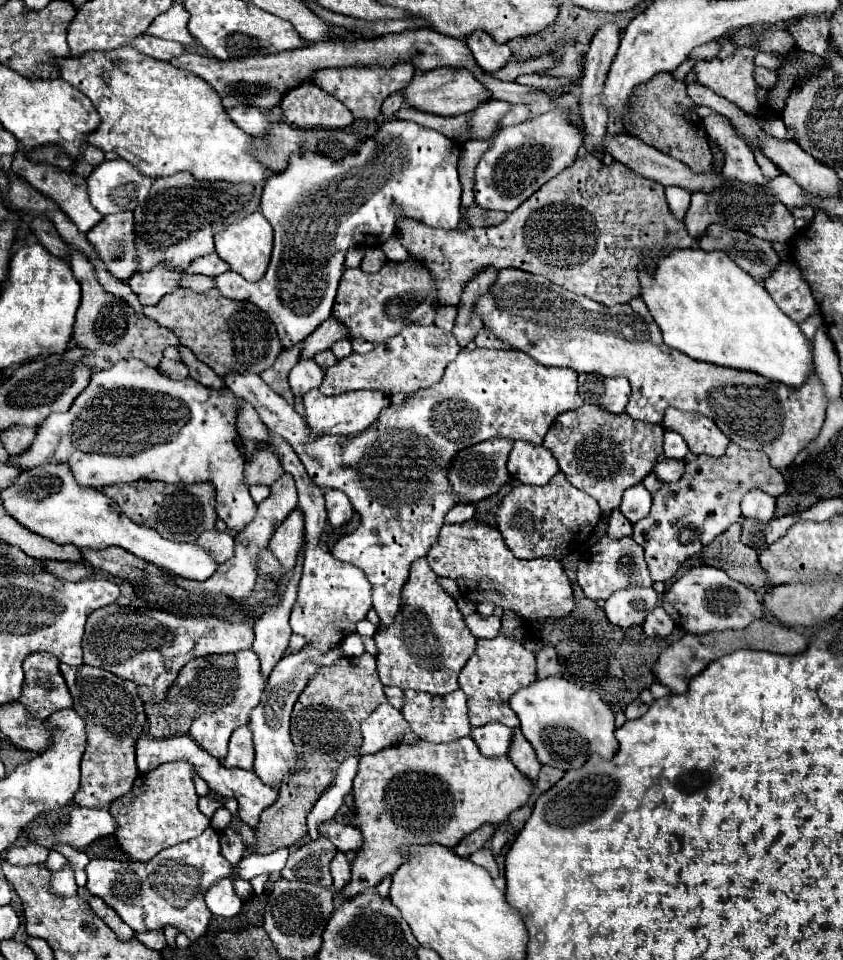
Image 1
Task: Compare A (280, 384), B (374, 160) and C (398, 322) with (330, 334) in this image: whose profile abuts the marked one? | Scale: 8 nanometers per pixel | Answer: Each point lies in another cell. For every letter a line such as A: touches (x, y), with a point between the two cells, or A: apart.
A: touches (302, 350)
B: touches (316, 328)
C: touches (342, 323)

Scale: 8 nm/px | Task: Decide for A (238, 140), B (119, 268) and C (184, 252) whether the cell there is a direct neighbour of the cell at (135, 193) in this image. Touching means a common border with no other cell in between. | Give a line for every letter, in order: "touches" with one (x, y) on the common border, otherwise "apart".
A: touches (136, 168)
B: touches (118, 212)
C: touches (145, 197)

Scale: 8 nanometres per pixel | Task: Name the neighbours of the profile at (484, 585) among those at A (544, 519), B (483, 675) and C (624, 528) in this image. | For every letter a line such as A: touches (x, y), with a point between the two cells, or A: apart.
A: touches (519, 557)
B: touches (515, 613)
C: apart

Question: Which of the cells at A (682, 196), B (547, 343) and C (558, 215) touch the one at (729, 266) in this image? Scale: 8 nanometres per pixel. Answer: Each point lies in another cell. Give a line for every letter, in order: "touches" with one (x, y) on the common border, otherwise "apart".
A: apart
B: touches (725, 365)
C: touches (637, 273)

